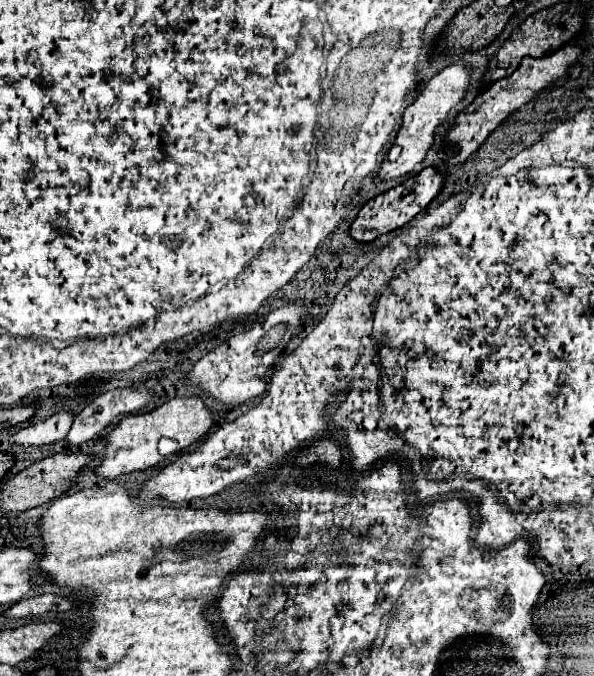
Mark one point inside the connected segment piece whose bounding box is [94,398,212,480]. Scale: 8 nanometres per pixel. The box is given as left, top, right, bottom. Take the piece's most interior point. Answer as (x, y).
(133, 445)

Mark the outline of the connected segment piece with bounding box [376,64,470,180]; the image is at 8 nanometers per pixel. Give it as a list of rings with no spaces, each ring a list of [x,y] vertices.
[[[452,64],[446,70],[442,70],[440,74],[436,74],[426,86],[424,90],[418,94],[418,98],[406,108],[406,112],[402,114],[402,124],[400,130],[394,138],[394,144],[402,148],[400,156],[394,162],[382,164],[380,170],[376,172],[376,180],[392,180],[392,178],[400,178],[408,172],[414,170],[416,164],[420,164],[426,156],[426,152],[432,146],[434,140],[434,132],[438,128],[438,124],[448,116],[450,108],[454,108],[466,94],[468,88],[468,80],[470,80],[470,72],[464,64]]]

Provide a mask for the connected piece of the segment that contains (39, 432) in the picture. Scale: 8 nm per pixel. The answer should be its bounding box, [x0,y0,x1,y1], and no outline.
[8,410,74,448]

